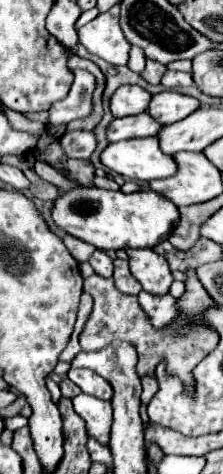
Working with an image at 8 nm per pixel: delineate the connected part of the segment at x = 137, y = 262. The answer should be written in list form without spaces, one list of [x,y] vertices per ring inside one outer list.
[[[126,249],[130,255],[130,271],[140,281],[142,289],[152,295],[168,295],[174,281],[168,261],[152,249]]]

